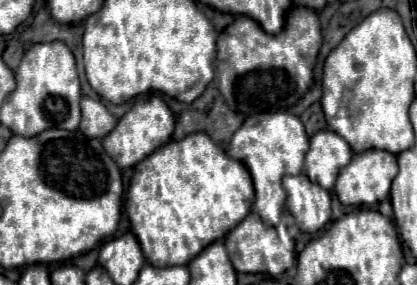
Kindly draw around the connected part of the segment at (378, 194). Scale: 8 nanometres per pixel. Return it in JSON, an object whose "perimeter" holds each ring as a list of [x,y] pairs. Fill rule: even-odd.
{"perimeter":[[[368,150],[362,154],[354,154],[352,162],[340,170],[340,176],[336,180],[336,194],[344,206],[360,206],[360,204],[376,204],[388,198],[390,186],[394,176],[398,174],[396,156],[386,150]]]}

